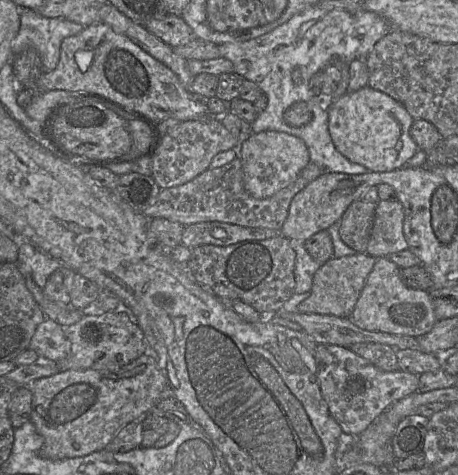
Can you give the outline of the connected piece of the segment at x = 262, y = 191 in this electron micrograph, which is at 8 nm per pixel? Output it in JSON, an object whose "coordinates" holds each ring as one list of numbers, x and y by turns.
{"coordinates":[[278,131,253,133,238,145,237,157,242,164,244,188,256,199,268,198,287,187,310,162,309,151,303,140]]}

